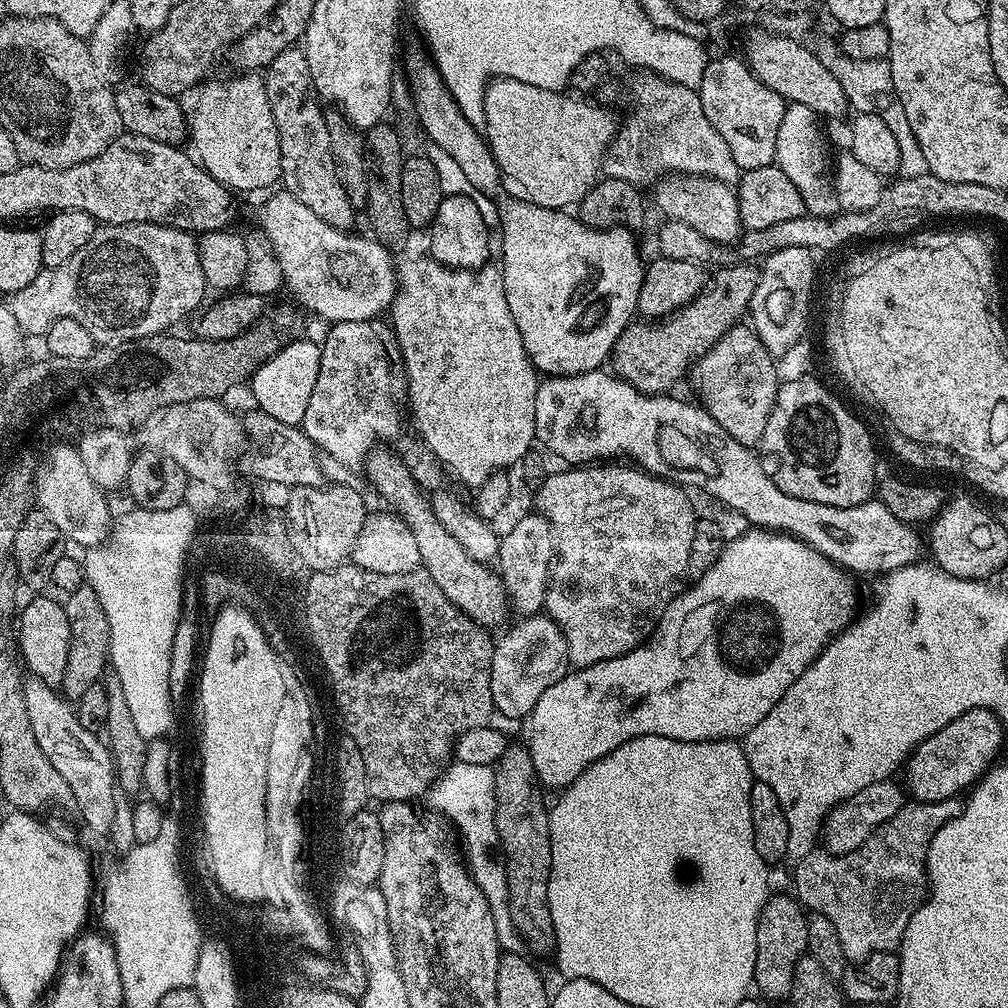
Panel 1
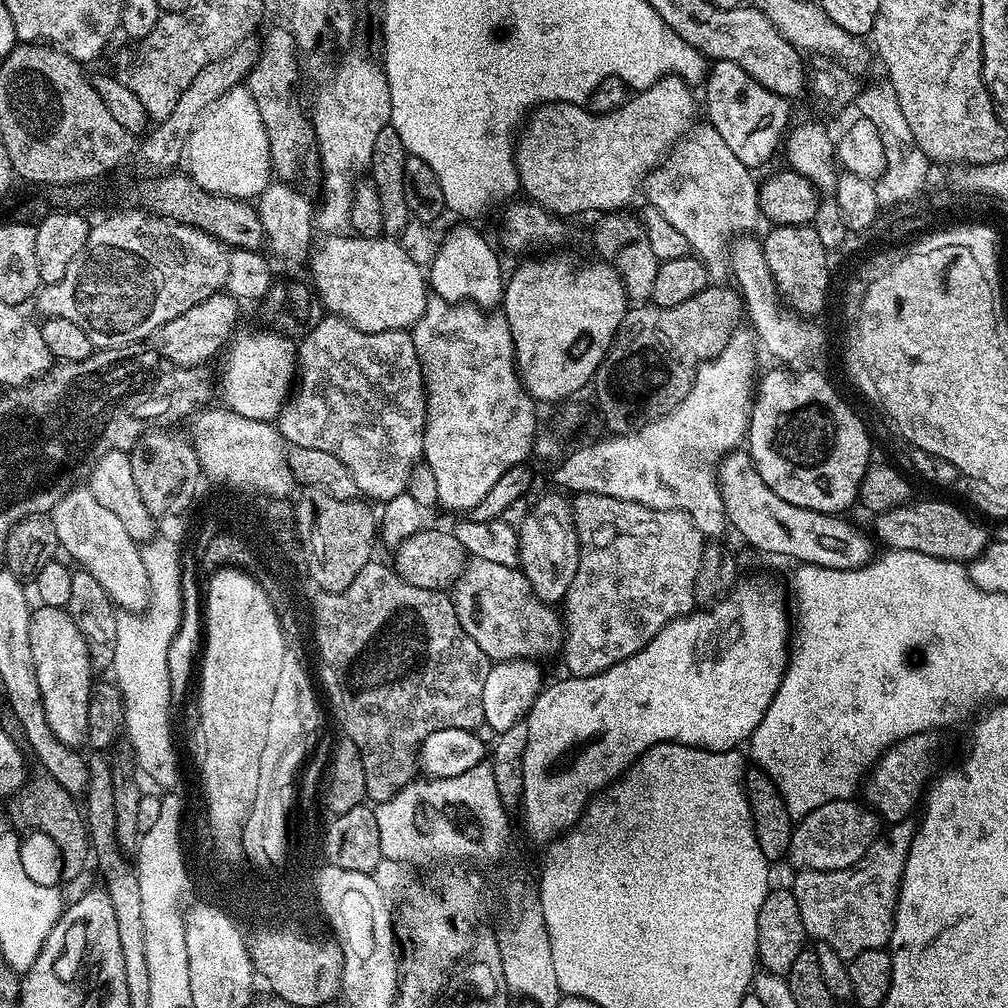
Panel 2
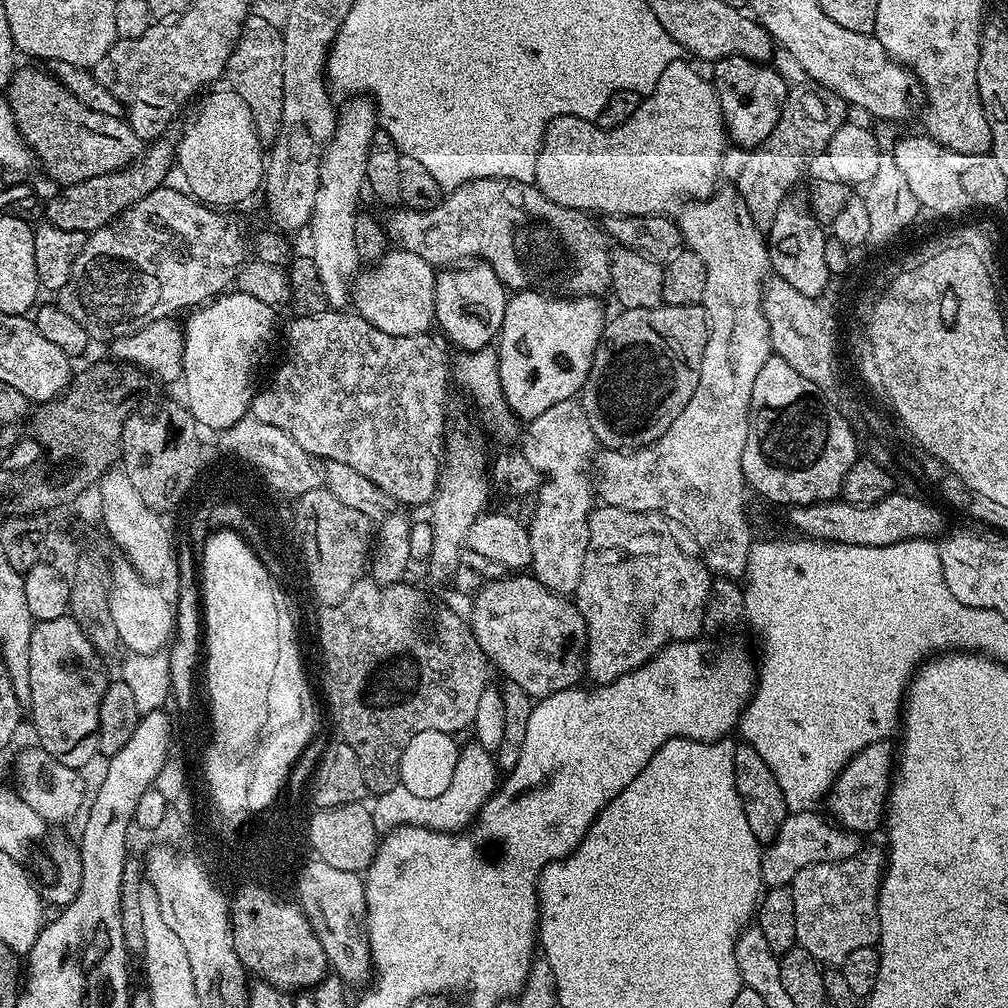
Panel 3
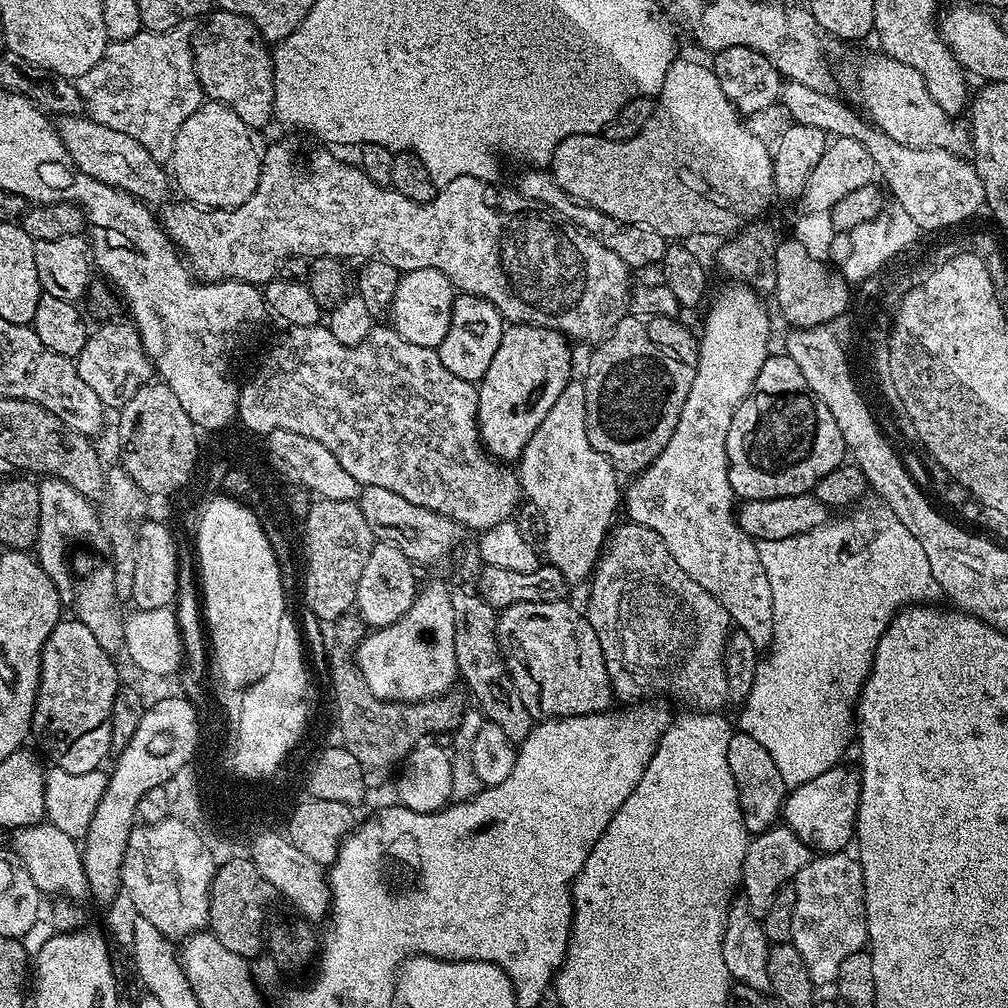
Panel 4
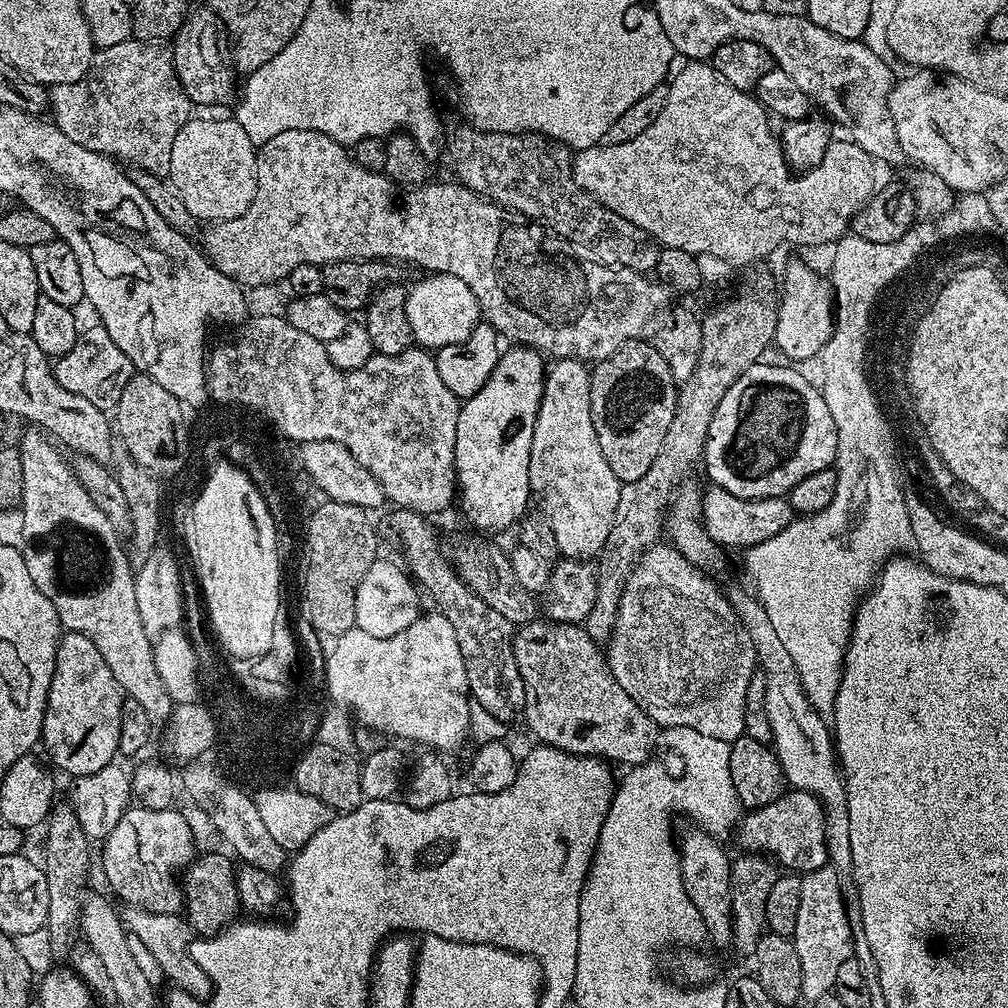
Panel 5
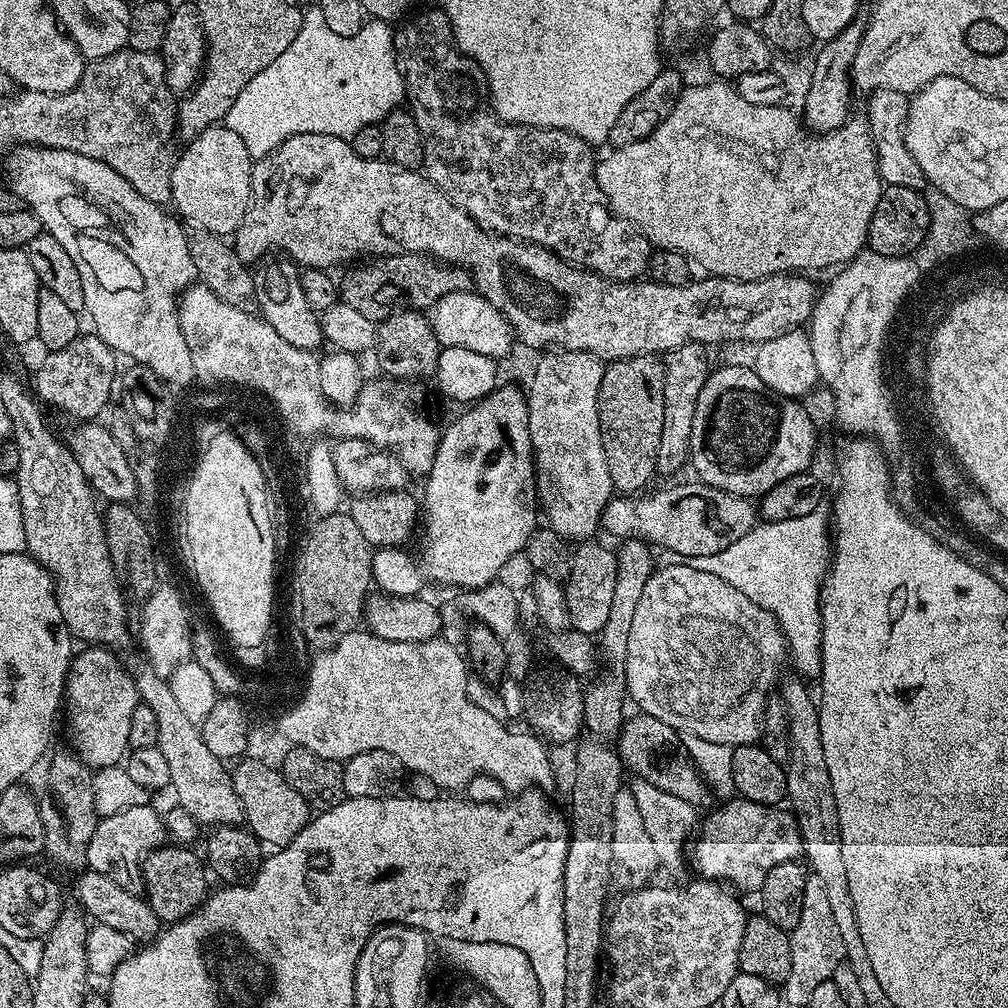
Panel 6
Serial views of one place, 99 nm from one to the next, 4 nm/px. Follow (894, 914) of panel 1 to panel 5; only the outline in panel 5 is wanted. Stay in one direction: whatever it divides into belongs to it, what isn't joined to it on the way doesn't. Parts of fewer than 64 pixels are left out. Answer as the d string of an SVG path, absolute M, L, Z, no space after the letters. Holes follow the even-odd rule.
M825 866L803 873L798 898L798 926L790 937L802 961L802 997L811 1002L833 991L842 962L853 959L852 927L844 902L842 877L835 868Z

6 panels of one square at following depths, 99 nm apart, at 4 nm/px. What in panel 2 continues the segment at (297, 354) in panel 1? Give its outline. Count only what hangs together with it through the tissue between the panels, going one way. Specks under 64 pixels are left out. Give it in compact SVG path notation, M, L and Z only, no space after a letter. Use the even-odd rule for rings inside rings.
M263 330L264 332L237 331L231 337L228 348L228 361L224 364L224 400L228 411L238 414L242 418L255 420L275 421L284 407L290 393L294 388L294 381L298 376L296 363L297 341L283 332Z

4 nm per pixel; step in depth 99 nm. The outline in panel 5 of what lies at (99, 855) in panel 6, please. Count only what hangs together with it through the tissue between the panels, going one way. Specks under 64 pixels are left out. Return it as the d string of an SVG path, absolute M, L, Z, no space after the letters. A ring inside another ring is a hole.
M129 807L128 812L118 818L118 826L114 826L102 842L104 876L109 886L118 895L125 896L133 908L144 908L158 914L176 914L185 907L178 873L192 863L198 850L192 841L192 828L187 818L176 811L175 807L166 810Z

